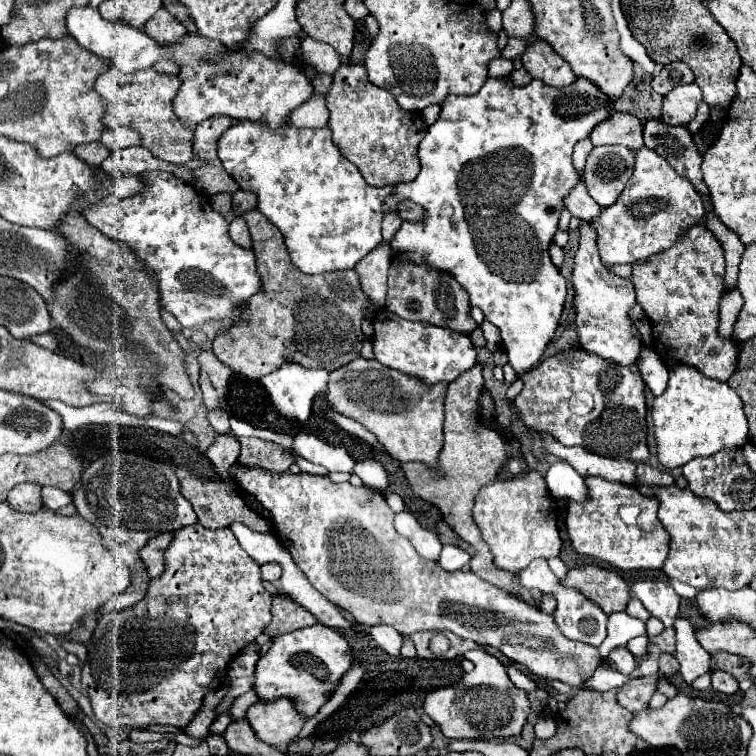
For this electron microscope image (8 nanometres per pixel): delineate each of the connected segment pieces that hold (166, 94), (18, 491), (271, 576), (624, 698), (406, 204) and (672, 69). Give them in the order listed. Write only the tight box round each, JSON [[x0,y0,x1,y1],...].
[[95,67,193,165],[7,483,41,513],[261,563,281,583],[617,673,661,713],[399,201,423,221],[651,61,693,95]]

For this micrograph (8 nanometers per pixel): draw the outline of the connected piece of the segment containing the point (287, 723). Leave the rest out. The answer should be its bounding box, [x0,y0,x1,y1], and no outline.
[247,699,305,747]

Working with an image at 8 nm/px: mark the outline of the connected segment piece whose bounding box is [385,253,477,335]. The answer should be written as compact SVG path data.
M399 253L393 257L389 269L389 291L387 291L385 307L403 319L427 321L465 335L469 335L477 327L469 315L471 305L469 305L467 291L449 273L439 273L423 265L421 267L413 265Z

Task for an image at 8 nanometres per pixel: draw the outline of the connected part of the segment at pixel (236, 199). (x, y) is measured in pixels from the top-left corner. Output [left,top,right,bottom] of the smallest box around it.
[233,191,257,211]

